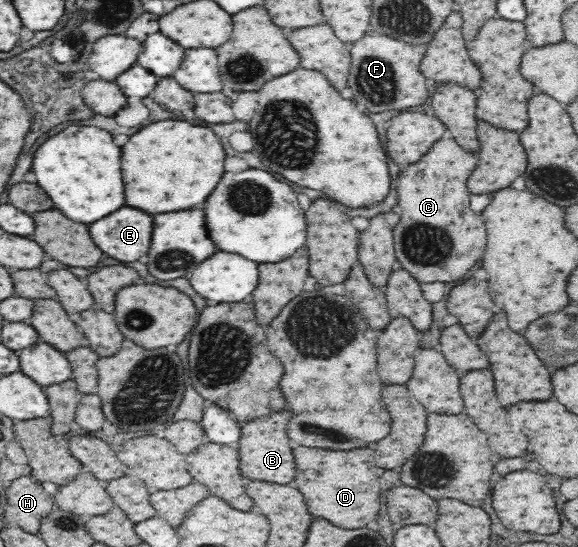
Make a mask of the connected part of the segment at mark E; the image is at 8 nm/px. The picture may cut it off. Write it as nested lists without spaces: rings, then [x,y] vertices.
[[[121,207],[103,221],[91,225],[91,235],[109,257],[139,261],[149,253],[153,239],[153,217],[141,209]]]

